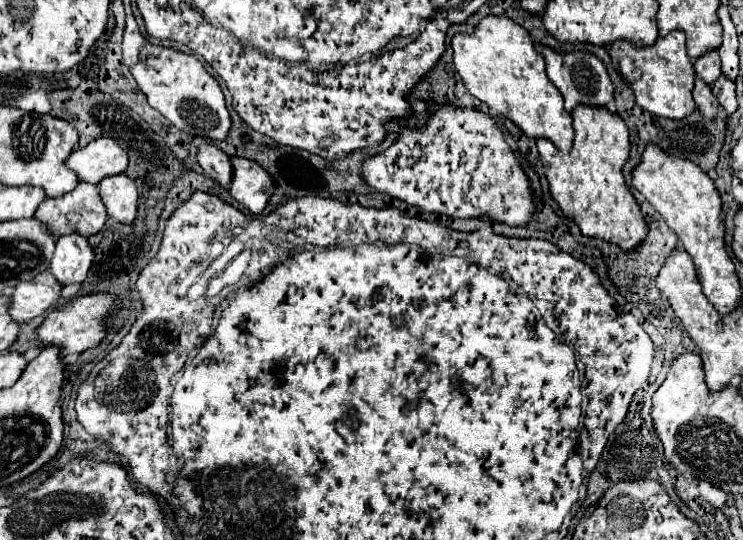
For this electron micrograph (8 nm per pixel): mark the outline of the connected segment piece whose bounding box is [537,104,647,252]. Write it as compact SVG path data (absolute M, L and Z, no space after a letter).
M587 104L573 108L573 122L575 140L569 152L561 152L549 140L537 138L549 190L561 210L579 224L585 236L605 238L619 244L625 252L633 250L647 236L647 224L621 174L629 156L629 132L625 122L609 108L589 108Z

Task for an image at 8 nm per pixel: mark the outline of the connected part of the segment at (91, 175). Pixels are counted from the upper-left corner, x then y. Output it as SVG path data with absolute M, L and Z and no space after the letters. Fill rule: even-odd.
M97 138L85 148L75 148L65 164L89 184L99 184L105 176L121 174L127 168L127 152L113 138Z

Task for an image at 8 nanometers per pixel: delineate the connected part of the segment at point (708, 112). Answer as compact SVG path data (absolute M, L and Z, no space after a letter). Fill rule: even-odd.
M695 78L695 90L693 90L693 98L695 98L695 104L697 108L701 110L701 114L705 118L713 118L717 114L717 98L713 96L713 90L709 84L701 84L701 80Z

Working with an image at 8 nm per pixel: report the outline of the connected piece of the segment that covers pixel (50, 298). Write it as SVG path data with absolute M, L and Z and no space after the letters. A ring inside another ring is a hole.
M41 272L33 280L17 284L11 294L9 316L19 324L41 316L59 298L59 290L61 286L51 272Z

